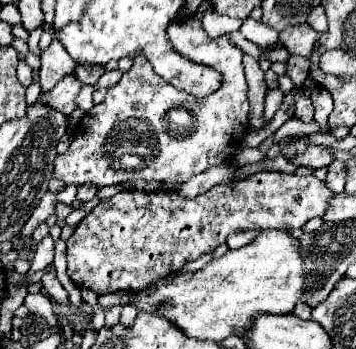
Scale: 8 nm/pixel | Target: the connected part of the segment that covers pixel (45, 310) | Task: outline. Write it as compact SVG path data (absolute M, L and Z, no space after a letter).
M27 294L25 306L33 314L41 314L41 318L49 324L49 328L55 328L57 326L57 316L55 316L53 304L51 304L51 300L47 296L43 296L43 294Z

